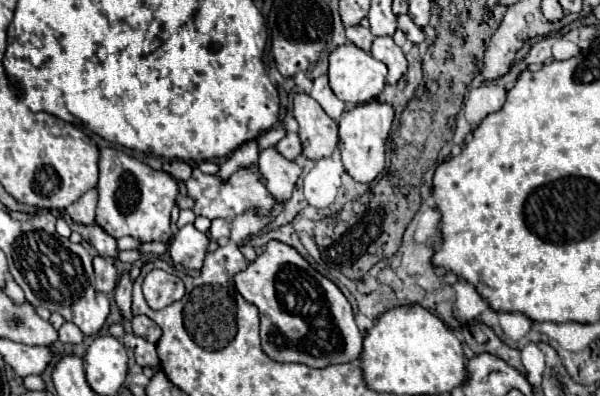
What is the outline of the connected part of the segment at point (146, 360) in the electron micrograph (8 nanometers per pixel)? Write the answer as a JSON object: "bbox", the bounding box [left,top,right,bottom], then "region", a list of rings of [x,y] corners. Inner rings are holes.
{"bbox":[124,333,160,369],"region":[[[126,333],[124,337],[124,343],[132,349],[134,353],[134,359],[138,365],[142,367],[152,367],[152,369],[160,369],[160,359],[156,355],[156,347],[152,343],[146,343],[146,339],[138,337],[138,335],[132,335],[132,333]]]}

